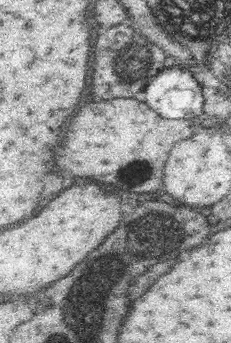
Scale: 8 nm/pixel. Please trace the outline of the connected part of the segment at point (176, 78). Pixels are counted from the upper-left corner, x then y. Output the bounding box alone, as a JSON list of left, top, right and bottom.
[140,65,204,119]

